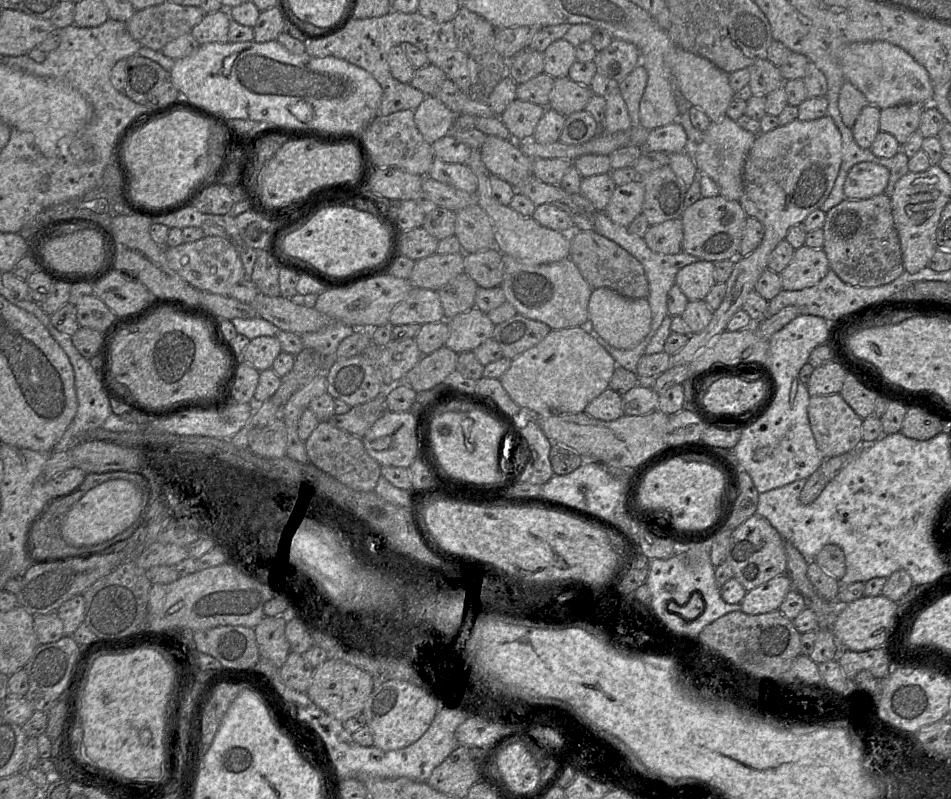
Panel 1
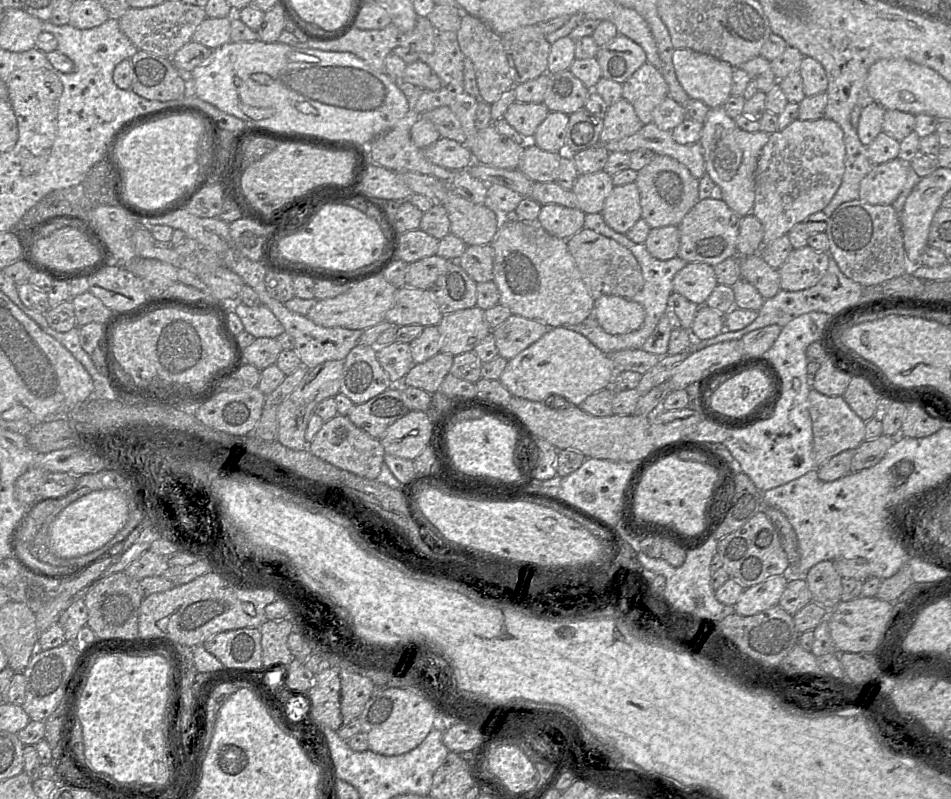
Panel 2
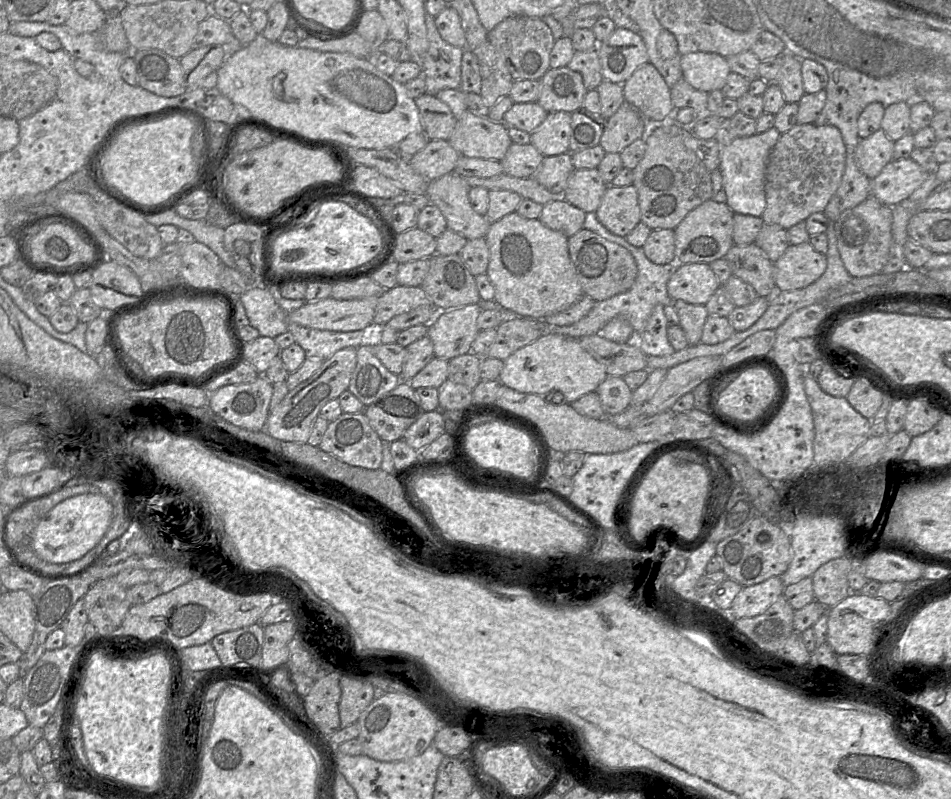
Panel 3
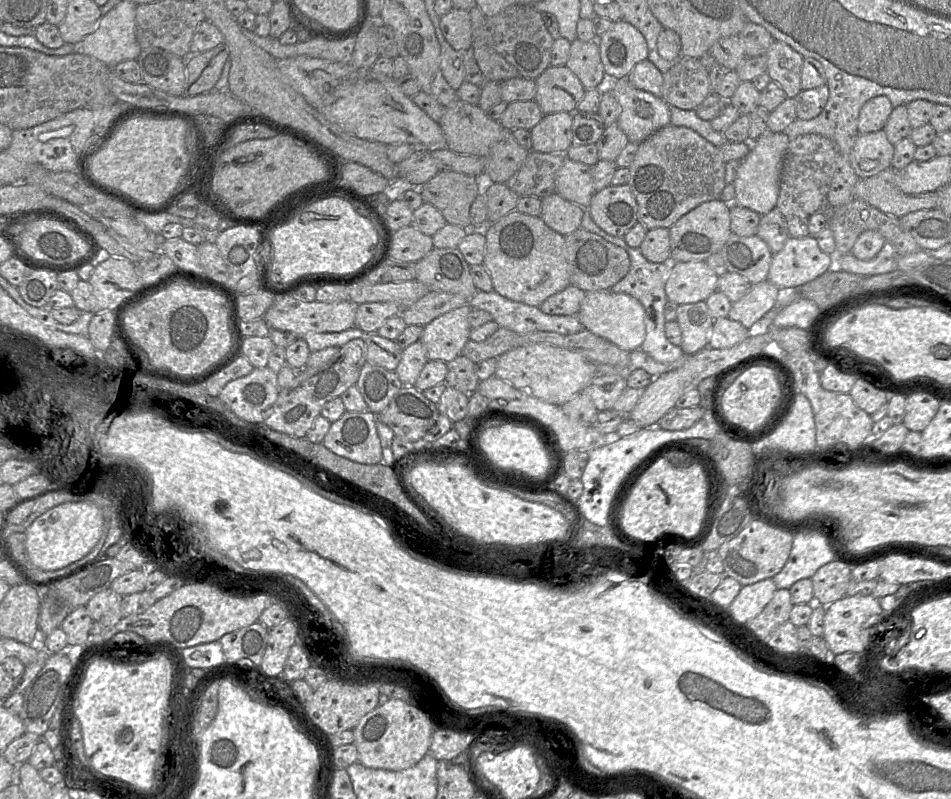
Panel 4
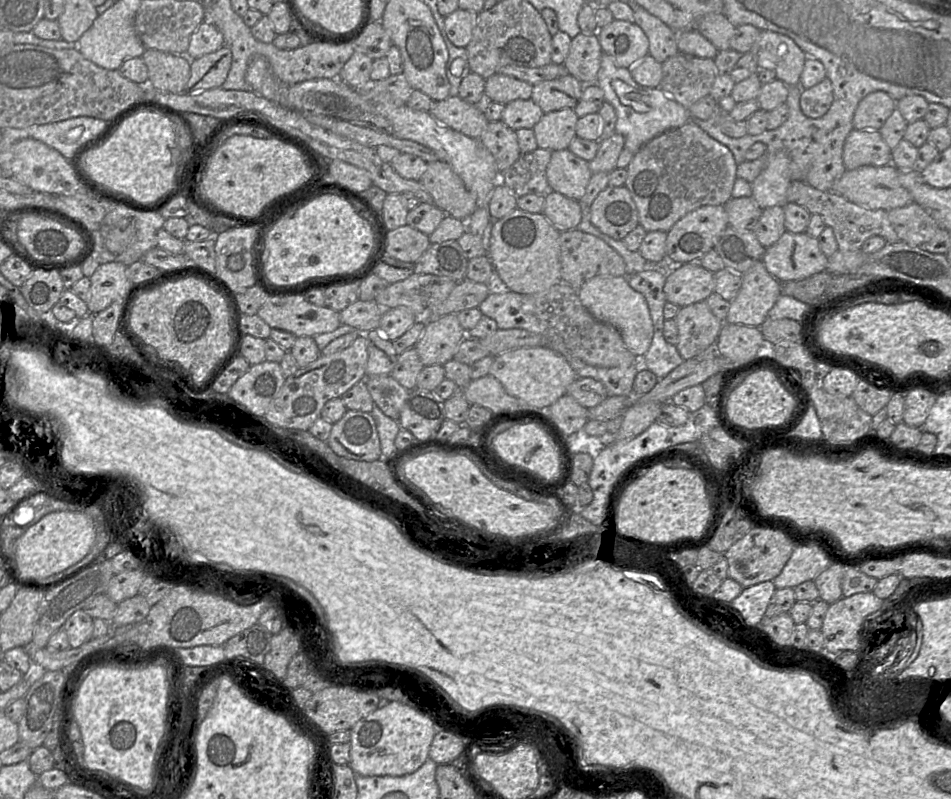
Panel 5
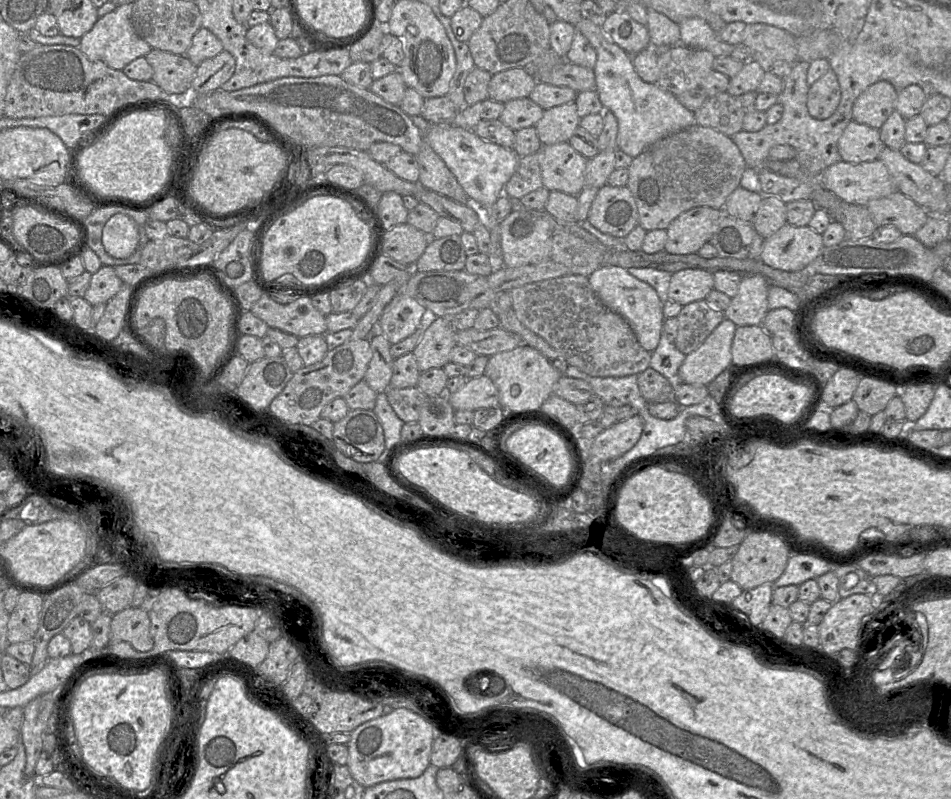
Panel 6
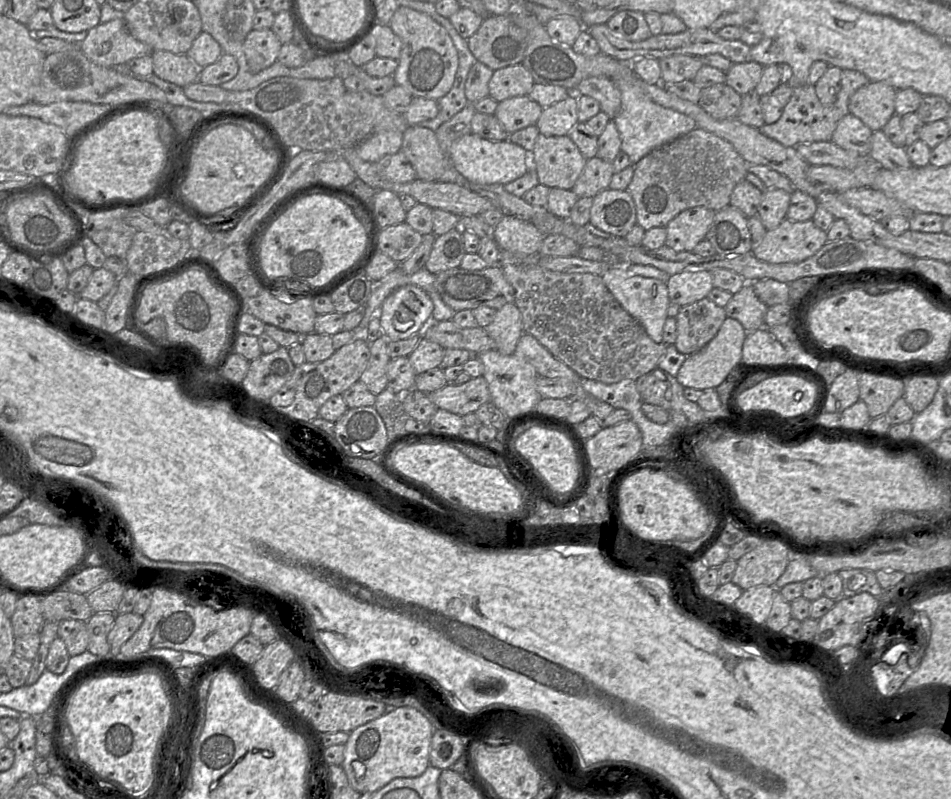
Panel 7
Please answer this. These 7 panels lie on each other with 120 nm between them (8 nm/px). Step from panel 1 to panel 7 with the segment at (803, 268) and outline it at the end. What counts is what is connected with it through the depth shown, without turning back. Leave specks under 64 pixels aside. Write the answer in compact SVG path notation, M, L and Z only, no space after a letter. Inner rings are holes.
M785 218L777 228L766 231L762 241L754 244L751 253L758 260L770 264L800 263L815 255L826 244L826 233L812 220L796 222Z

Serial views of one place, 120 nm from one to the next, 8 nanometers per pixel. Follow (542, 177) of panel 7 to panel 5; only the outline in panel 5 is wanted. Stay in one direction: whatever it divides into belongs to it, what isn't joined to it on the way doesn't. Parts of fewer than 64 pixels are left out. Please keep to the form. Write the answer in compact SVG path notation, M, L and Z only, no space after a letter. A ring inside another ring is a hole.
M568 148L552 152L546 176L550 190L581 201L592 176L589 162Z

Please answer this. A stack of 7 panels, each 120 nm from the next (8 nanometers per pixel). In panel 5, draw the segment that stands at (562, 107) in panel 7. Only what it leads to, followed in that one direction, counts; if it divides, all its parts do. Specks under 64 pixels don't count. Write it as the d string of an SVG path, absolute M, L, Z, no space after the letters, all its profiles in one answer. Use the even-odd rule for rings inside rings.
M572 108L544 113L533 127L538 147L551 151L567 149L576 136L578 119Z

